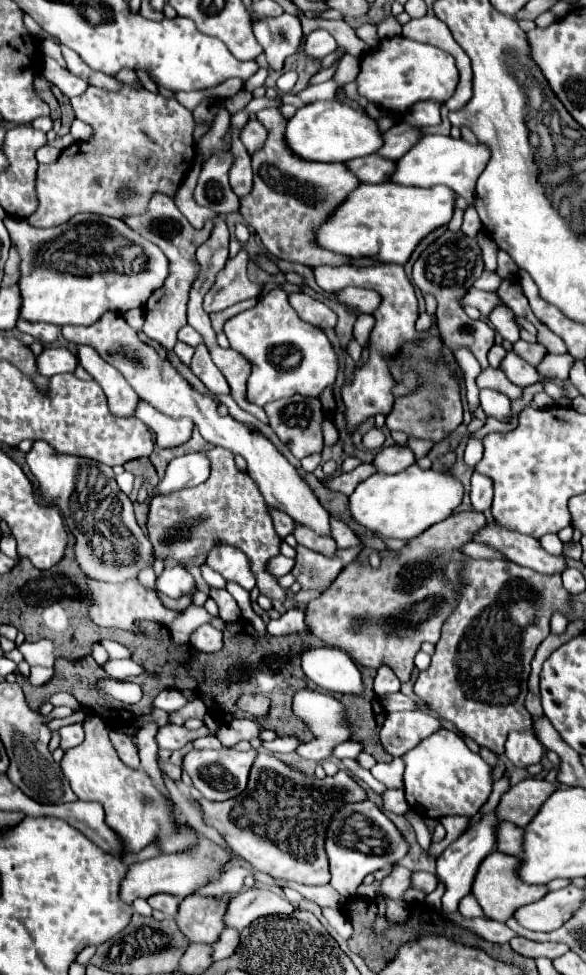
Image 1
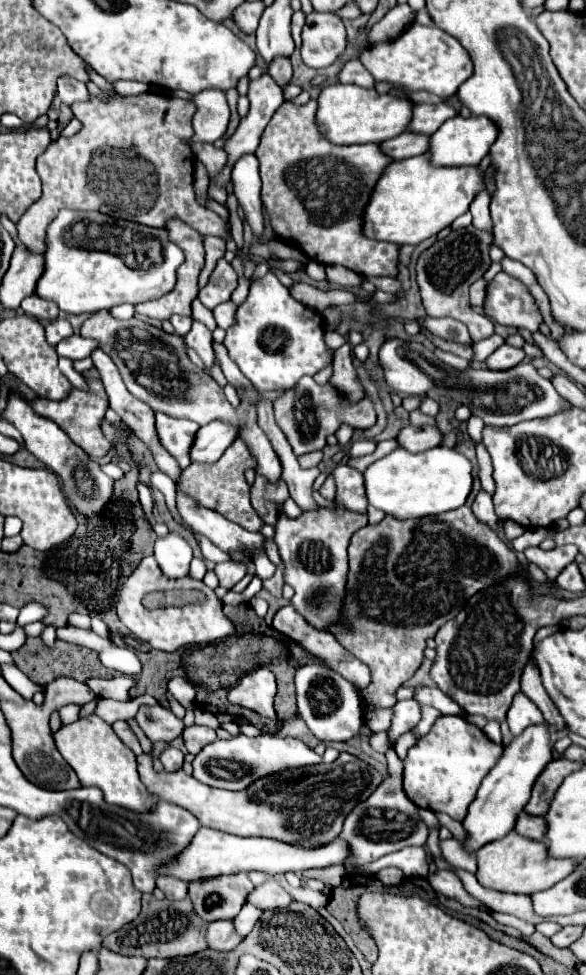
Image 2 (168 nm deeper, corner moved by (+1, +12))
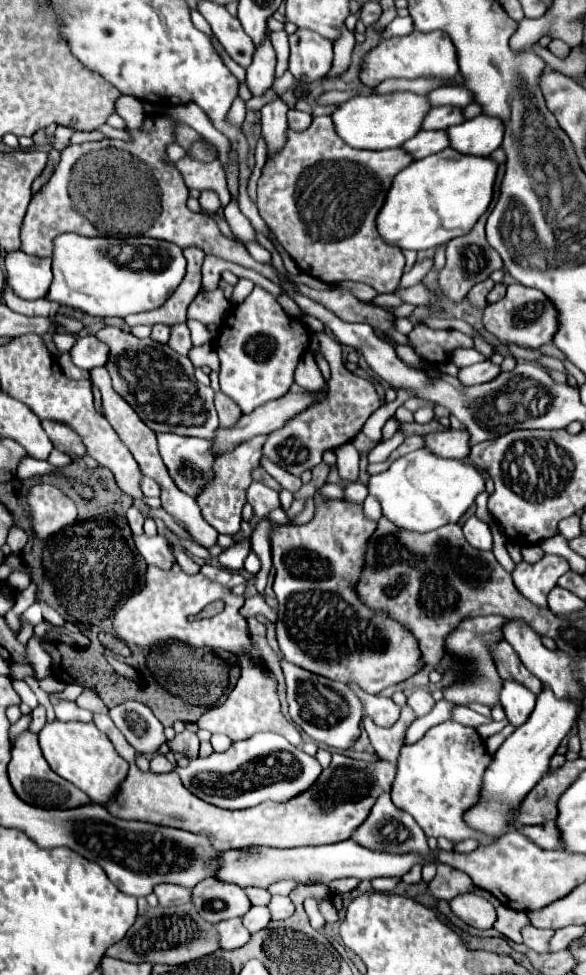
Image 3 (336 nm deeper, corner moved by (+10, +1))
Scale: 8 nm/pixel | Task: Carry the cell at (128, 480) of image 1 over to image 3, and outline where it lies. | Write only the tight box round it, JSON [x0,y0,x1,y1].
[17,458,57,480]

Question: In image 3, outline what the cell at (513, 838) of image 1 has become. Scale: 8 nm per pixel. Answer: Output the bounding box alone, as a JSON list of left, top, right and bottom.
[521,824,561,850]

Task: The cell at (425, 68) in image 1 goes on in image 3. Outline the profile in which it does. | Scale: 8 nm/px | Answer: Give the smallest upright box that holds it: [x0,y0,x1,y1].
[361,30,459,88]

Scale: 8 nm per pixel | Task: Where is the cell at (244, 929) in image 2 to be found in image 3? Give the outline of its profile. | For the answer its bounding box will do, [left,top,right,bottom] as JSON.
[243,906,271,932]

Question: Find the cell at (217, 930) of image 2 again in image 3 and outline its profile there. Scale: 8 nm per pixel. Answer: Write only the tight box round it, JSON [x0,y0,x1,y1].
[217,918,251,950]

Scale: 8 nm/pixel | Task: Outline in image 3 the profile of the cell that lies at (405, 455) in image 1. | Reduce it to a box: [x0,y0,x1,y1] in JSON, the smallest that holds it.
[425,430,471,458]

